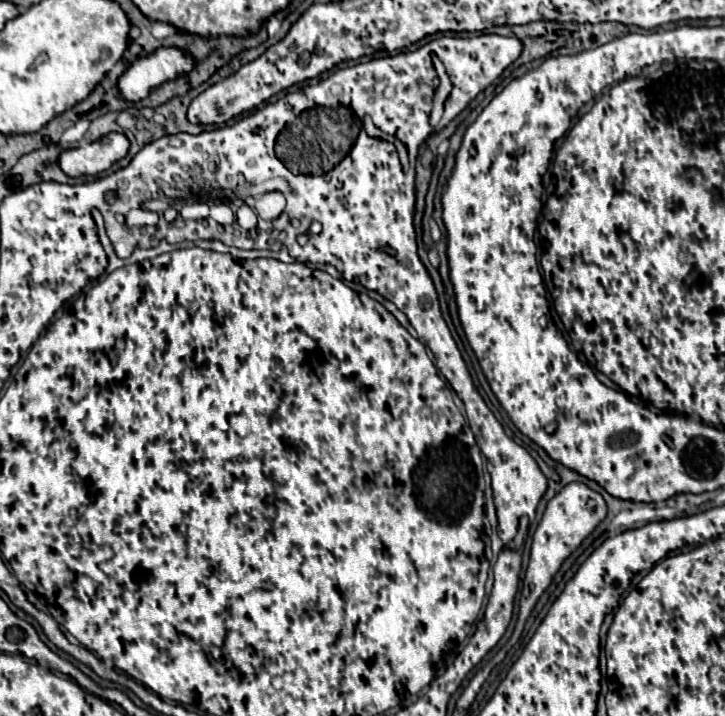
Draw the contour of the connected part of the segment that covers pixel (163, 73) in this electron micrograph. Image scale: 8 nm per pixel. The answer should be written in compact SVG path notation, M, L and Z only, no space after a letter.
M158 48L154 54L132 62L118 80L122 98L136 102L150 94L152 88L194 68L194 60L178 48Z

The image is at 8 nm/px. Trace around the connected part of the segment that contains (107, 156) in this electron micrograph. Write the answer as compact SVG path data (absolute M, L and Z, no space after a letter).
M110 132L108 136L84 144L80 148L64 150L58 158L58 164L64 174L78 178L82 176L94 176L104 170L108 170L114 162L126 156L128 152L128 138L120 132Z

